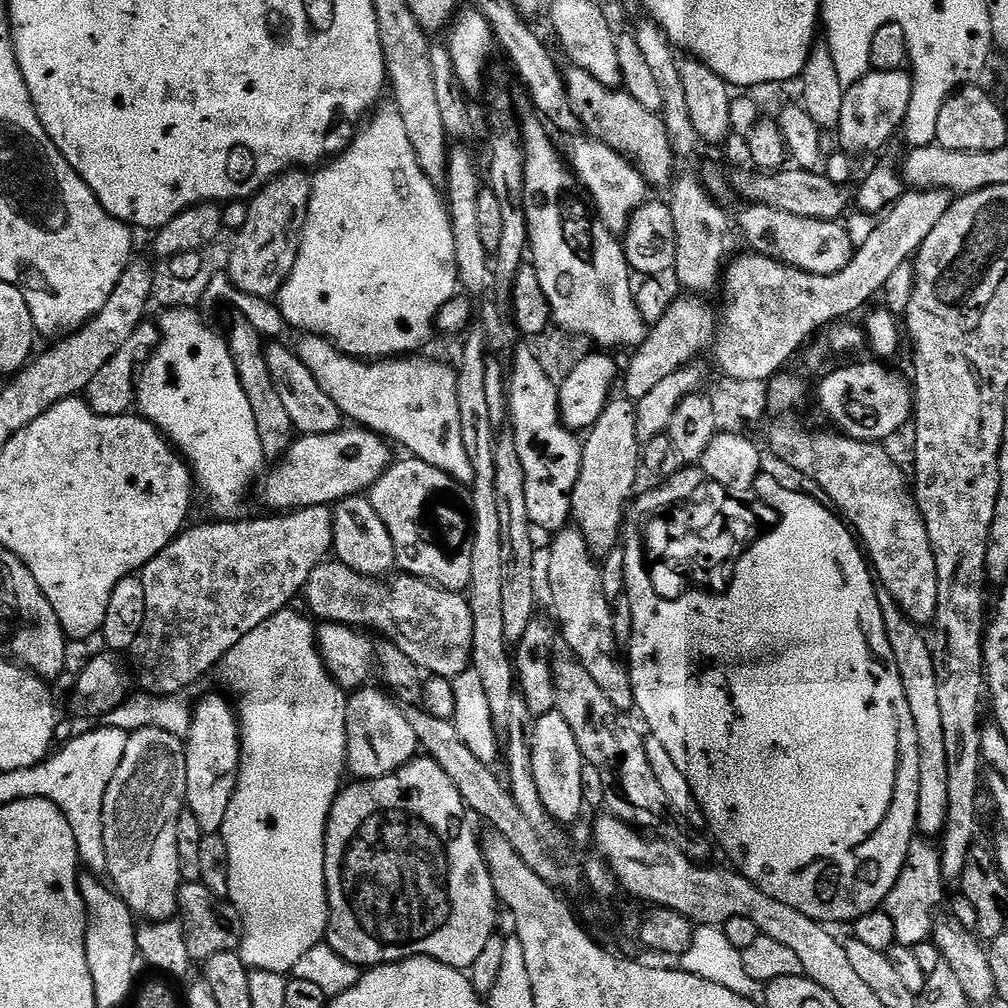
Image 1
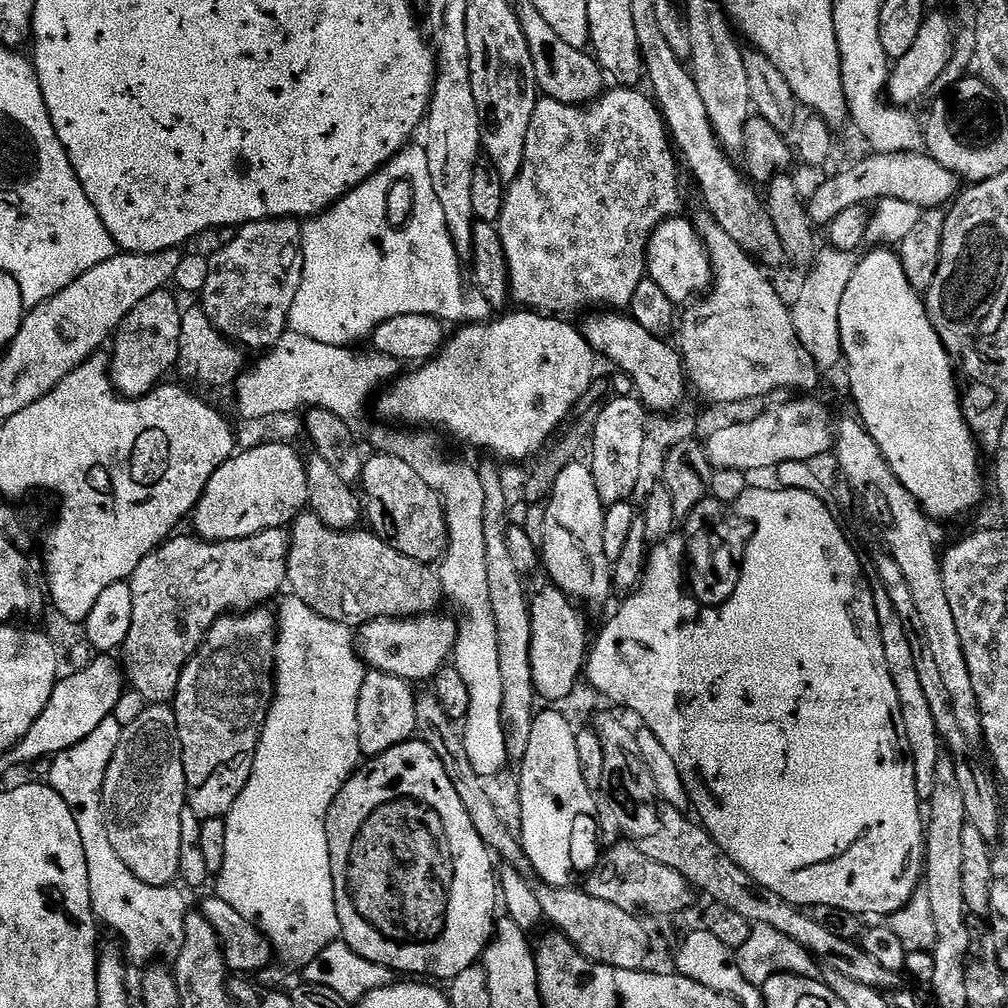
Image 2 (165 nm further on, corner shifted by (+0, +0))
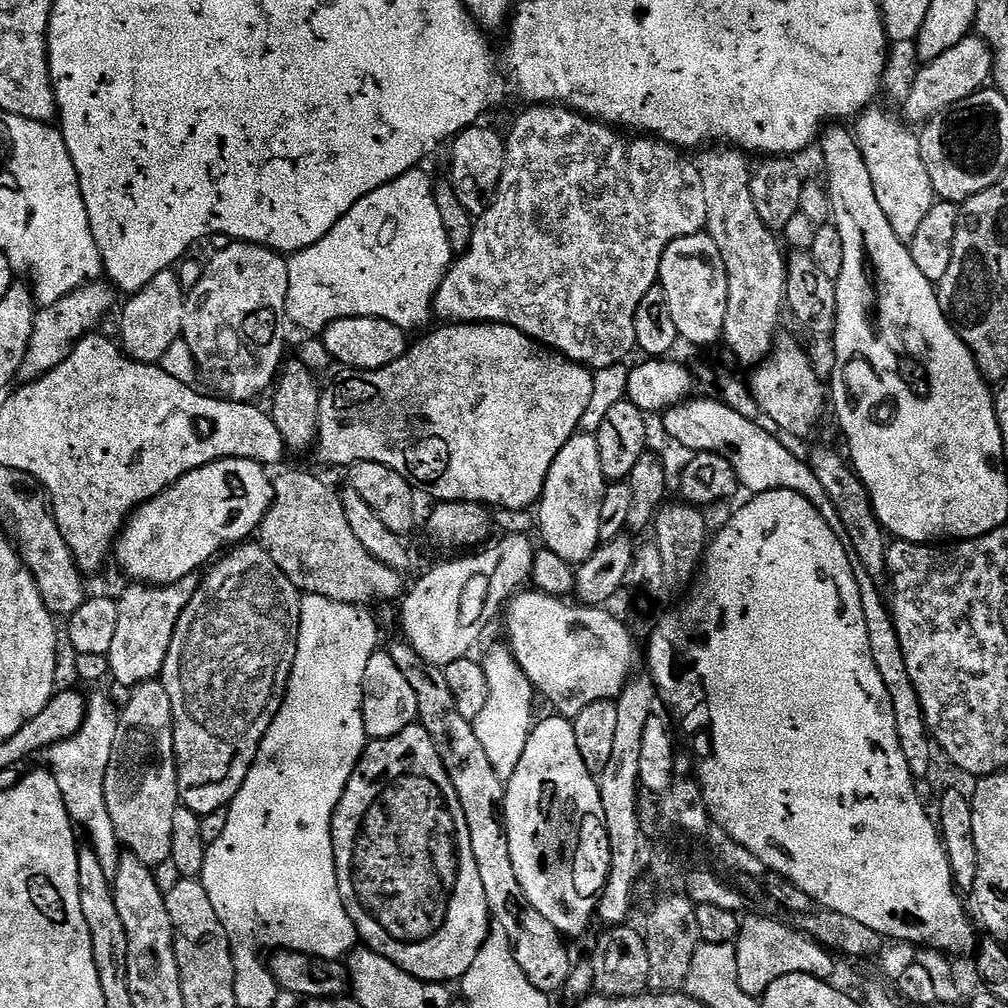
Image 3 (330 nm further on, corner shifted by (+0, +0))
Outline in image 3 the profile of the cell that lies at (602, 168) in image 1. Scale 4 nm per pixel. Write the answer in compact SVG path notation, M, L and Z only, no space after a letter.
M532 106L521 114L516 125L512 128L512 133L507 133L506 143L508 146L508 166L504 170L504 177L500 183L500 190L496 193L496 199L489 203L488 207L483 212L479 213L478 219L475 221L472 230L472 242L465 252L459 253L458 259L453 263L444 280L440 284L440 289L436 291L434 301L434 312L438 317L441 316L441 321L457 324L509 324L514 326L522 334L526 334L531 340L536 341L541 346L547 346L560 353L561 356L567 357L568 360L574 361L576 364L583 364L589 370L601 370L606 368L615 368L625 363L624 359L633 351L637 351L636 343L636 312L642 306L642 302L647 296L653 295L654 289L657 287L660 279L660 263L666 254L666 250L675 240L681 240L687 236L701 235L707 229L710 219L710 188L704 185L704 176L687 160L687 155L681 154L677 149L661 142L656 138L632 138L636 140L623 140L615 127L609 126L603 122L587 119L580 115L579 112L573 112L567 107L560 106L555 110L549 110L544 106Z

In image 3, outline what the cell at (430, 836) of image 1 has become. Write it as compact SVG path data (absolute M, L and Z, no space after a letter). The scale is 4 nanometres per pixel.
M423 723L411 724L406 730L390 738L372 740L365 747L360 761L356 763L356 768L348 779L348 785L338 802L336 813L332 816L332 845L336 855L340 893L352 920L358 927L359 939L372 951L390 958L390 962L394 962L414 978L428 980L431 984L443 984L453 982L452 980L463 981L470 966L474 966L474 958L478 958L478 950L482 950L486 942L494 924L494 917L488 907L486 890L482 888L482 874L478 874L478 862L474 862L474 850L470 846L470 826L466 826L466 814L462 810L462 802L450 782L448 771L440 757L440 750Z

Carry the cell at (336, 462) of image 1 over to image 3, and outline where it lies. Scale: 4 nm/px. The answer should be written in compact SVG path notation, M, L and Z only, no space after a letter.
M235 459L216 460L213 464L186 474L160 496L141 504L128 517L114 544L114 560L116 556L117 566L129 576L129 581L138 584L163 586L176 584L188 576L196 576L207 560L215 561L229 546L247 541L251 537L248 535L251 532L253 535L259 529L272 504L274 480L271 475L268 477L268 472L265 465L253 460Z

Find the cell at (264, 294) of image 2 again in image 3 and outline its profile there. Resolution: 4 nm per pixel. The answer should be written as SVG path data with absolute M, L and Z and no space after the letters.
M236 242L228 250L222 250L212 256L212 261L207 261L204 276L188 293L184 302L184 334L182 340L189 344L192 355L196 359L196 367L199 375L208 379L225 400L239 400L241 402L252 402L264 391L271 389L278 379L278 373L285 363L284 357L284 332L280 329L280 323L285 323L288 310L288 287L290 286L290 274L288 273L288 260L281 253L272 248L264 248L260 244L245 244Z

